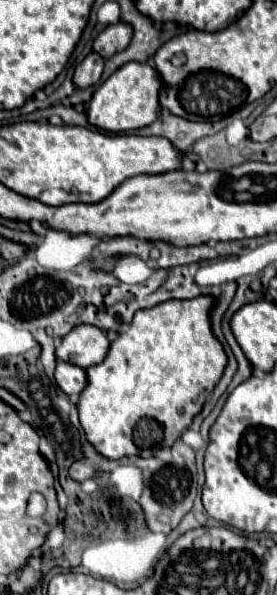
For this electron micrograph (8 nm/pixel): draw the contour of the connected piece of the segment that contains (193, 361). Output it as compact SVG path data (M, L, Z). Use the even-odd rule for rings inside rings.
M201 295L141 309L129 329L111 343L107 357L99 365L85 369L87 385L77 403L79 421L87 441L103 457L136 456L139 449L157 447L161 439L163 445L171 445L191 425L227 365L227 355L211 331L211 307L213 299Z

